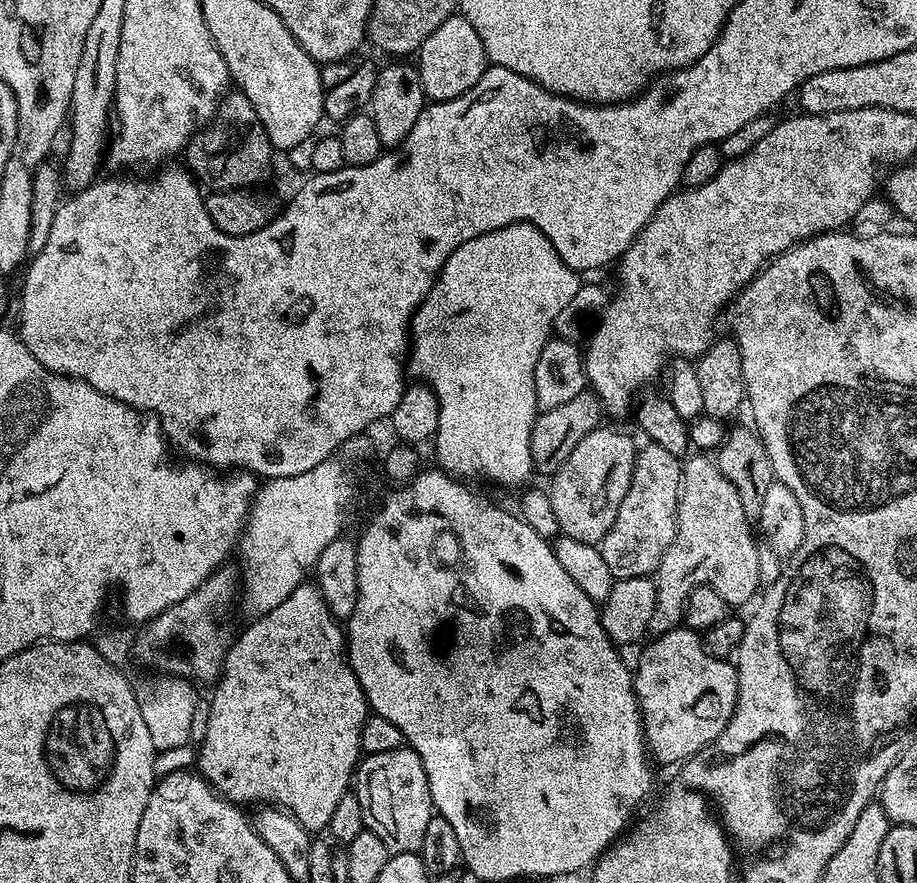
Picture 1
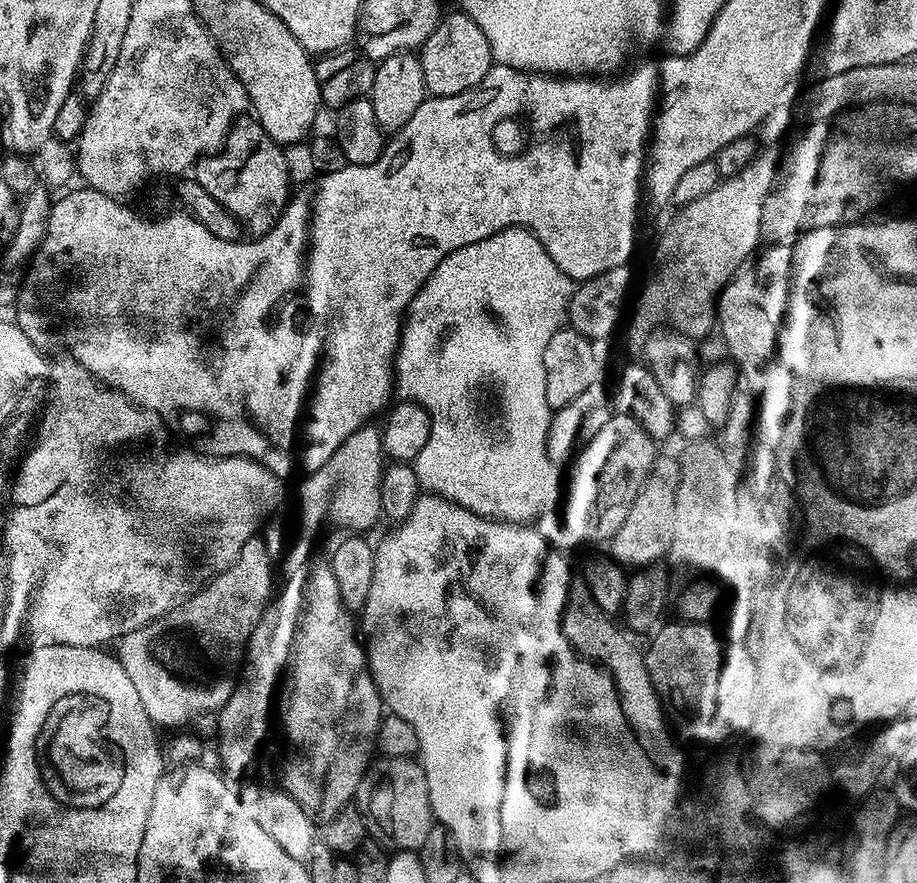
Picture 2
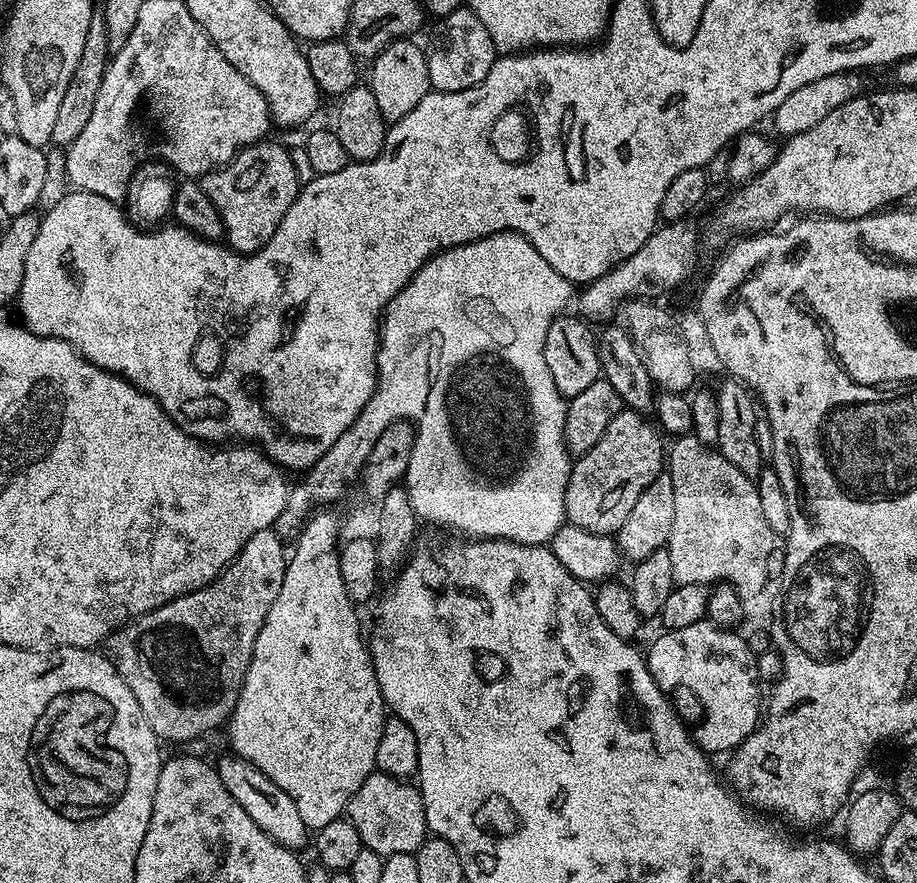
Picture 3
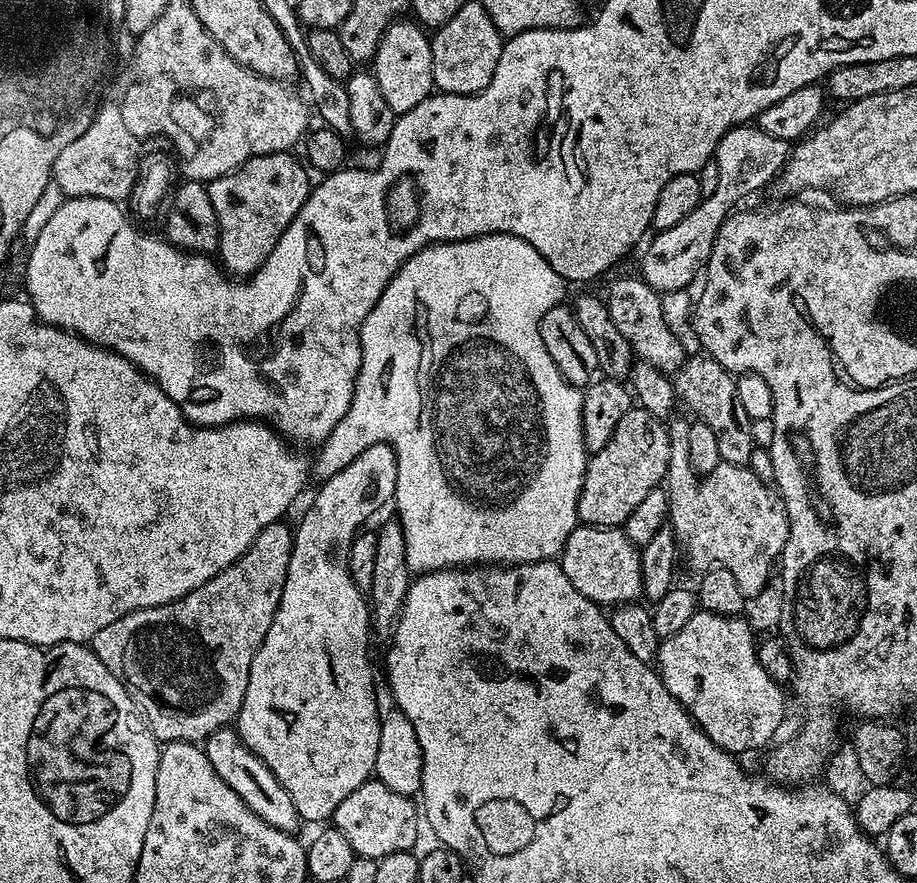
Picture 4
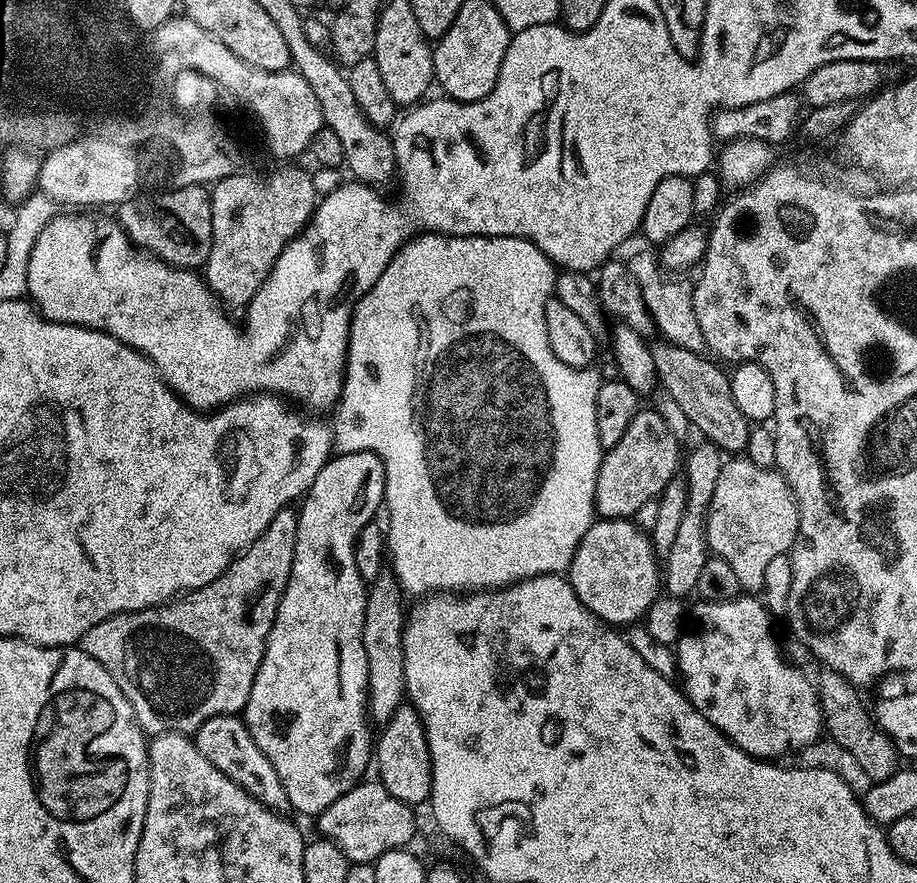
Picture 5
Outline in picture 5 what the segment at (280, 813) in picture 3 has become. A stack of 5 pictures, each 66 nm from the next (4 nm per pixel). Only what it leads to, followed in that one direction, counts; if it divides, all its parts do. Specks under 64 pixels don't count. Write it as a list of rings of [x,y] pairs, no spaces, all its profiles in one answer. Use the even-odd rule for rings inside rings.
[[[239,715],[215,716],[206,722],[194,733],[196,749],[205,756],[226,778],[238,782],[246,794],[250,794],[258,802],[262,802],[267,808],[281,814],[289,811],[290,805],[286,798],[286,790],[282,790],[282,778],[278,778],[278,770],[270,766],[270,758],[258,750],[254,738],[250,738],[250,730],[244,725]]]

